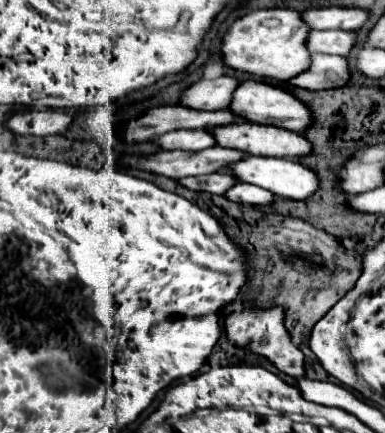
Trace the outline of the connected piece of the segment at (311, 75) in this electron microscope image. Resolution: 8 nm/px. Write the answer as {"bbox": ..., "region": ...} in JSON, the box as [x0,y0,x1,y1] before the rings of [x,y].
{"bbox":[291,53,351,91],"region":[[[315,53],[311,59],[311,67],[303,71],[303,75],[291,79],[291,85],[319,91],[319,89],[345,87],[349,79],[351,79],[351,71],[349,71],[347,57]]]}

